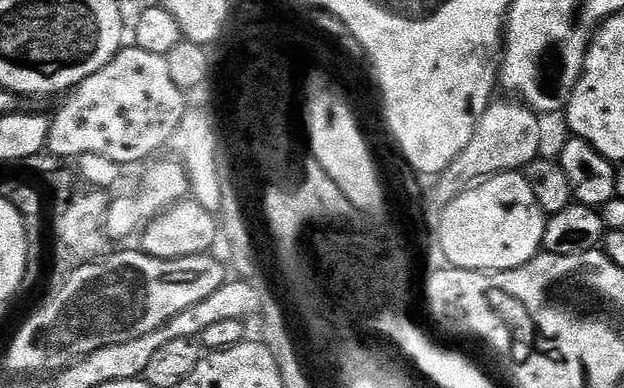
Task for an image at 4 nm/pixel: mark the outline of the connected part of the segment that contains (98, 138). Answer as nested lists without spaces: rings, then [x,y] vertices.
[[[134,47],[120,49],[101,71],[89,75],[81,84],[66,94],[63,106],[52,116],[47,130],[47,149],[55,157],[77,159],[81,155],[105,155],[121,167],[135,165],[146,157],[154,158],[159,148],[170,146],[171,136],[177,131],[181,119],[189,111],[188,94],[169,76],[166,57],[153,55],[153,51],[141,51]]]

